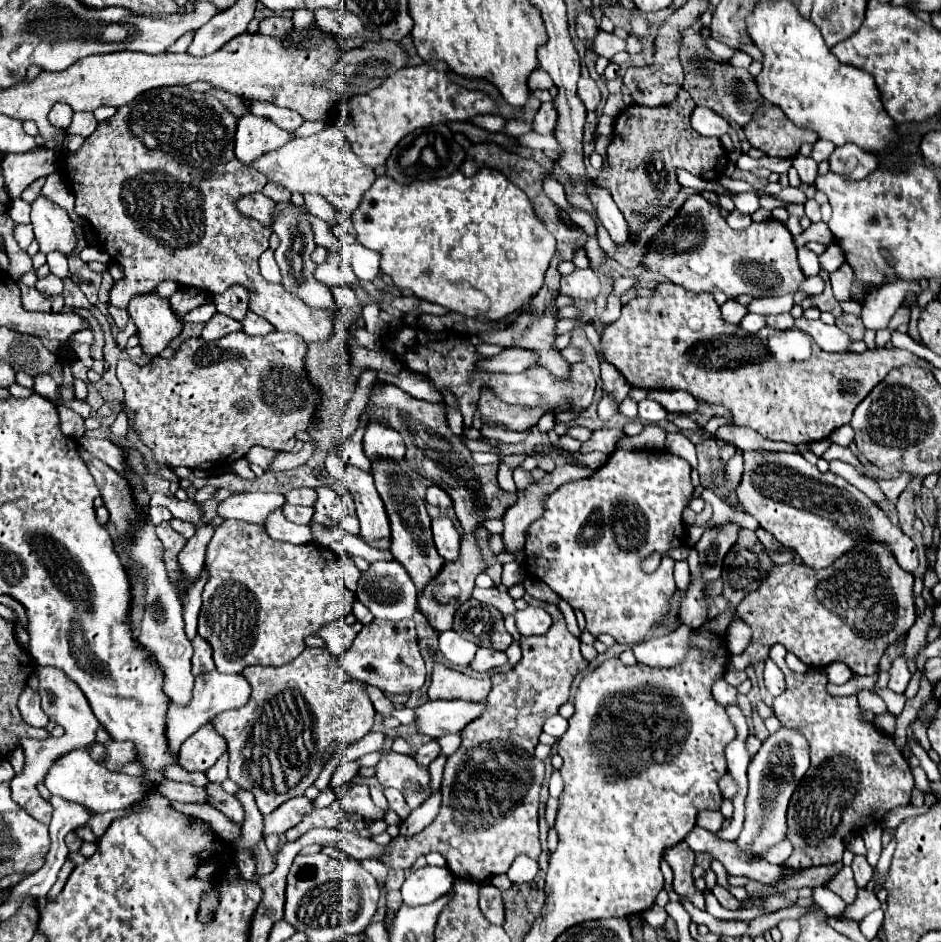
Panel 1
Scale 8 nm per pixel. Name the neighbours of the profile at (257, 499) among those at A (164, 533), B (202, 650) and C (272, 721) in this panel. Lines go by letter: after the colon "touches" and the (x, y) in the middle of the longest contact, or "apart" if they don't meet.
A: apart
B: apart
C: apart

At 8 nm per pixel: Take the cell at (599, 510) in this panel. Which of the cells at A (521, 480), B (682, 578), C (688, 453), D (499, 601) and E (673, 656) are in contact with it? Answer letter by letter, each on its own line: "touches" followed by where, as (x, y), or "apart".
A: apart
B: touches (673, 575)
C: touches (680, 457)
D: apart
E: touches (639, 642)

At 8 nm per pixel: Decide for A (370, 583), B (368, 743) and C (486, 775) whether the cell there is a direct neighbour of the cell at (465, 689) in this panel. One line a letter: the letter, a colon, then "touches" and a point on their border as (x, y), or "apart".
A: apart
B: apart
C: touches (491, 686)

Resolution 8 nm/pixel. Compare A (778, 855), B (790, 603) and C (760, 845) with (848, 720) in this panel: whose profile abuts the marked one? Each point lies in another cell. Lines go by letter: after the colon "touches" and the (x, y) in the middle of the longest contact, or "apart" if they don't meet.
A: touches (792, 849)
B: touches (774, 645)
C: touches (800, 779)

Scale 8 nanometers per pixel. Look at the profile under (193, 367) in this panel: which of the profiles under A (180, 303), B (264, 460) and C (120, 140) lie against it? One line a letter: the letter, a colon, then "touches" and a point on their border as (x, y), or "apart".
A: apart
B: touches (262, 446)
C: touches (293, 333)

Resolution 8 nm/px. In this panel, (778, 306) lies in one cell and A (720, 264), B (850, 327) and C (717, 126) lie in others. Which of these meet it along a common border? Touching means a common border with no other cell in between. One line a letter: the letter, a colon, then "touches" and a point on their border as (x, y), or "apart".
A: touches (774, 296)
B: apart
C: apart

